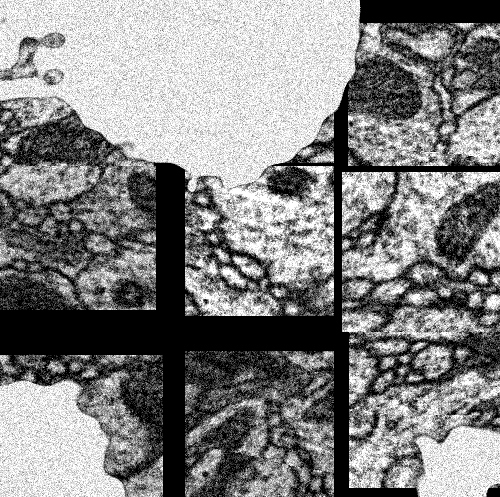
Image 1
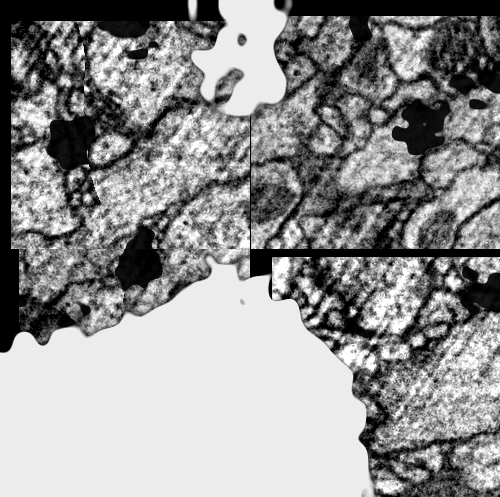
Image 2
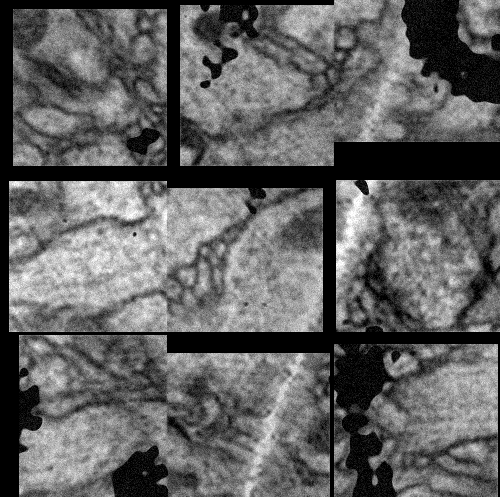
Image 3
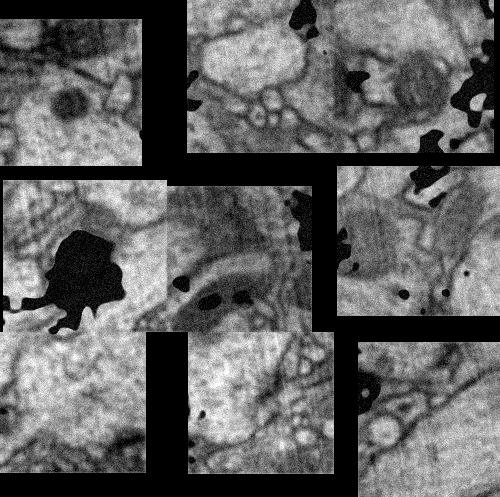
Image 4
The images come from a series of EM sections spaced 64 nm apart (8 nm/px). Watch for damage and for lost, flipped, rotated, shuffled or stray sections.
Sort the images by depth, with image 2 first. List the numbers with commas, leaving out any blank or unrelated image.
2, 3, 4, 1

